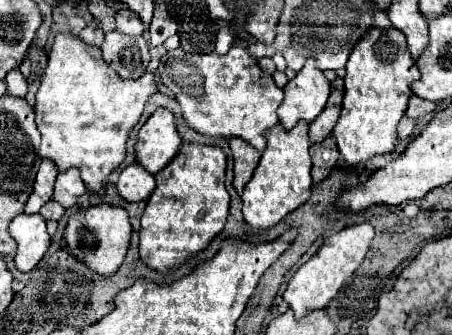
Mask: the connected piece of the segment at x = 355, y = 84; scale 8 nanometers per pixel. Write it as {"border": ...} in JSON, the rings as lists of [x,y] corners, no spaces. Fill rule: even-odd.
{"border":[[[369,28],[353,46],[345,74],[343,110],[333,130],[337,148],[349,166],[365,164],[375,154],[387,154],[395,148],[397,124],[413,94],[409,88],[413,80],[419,80],[419,72],[407,50],[405,36],[399,30]]]}

